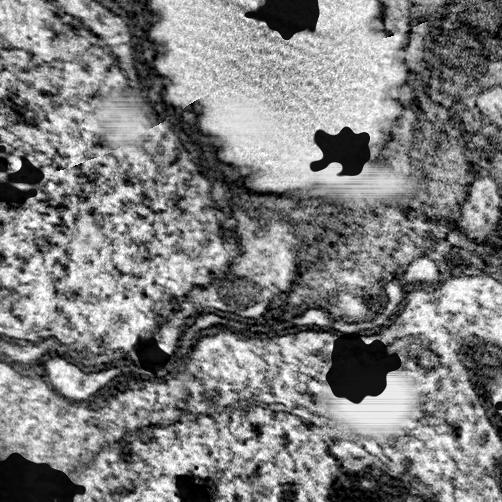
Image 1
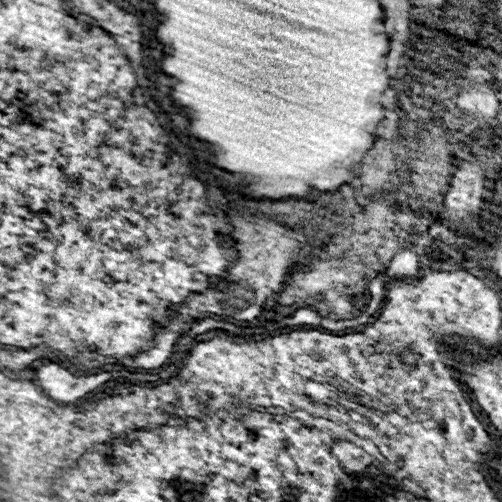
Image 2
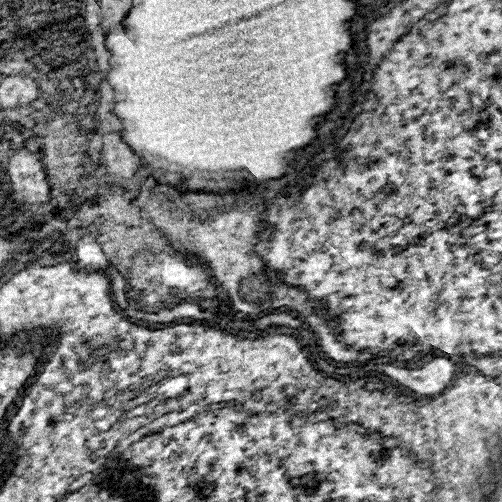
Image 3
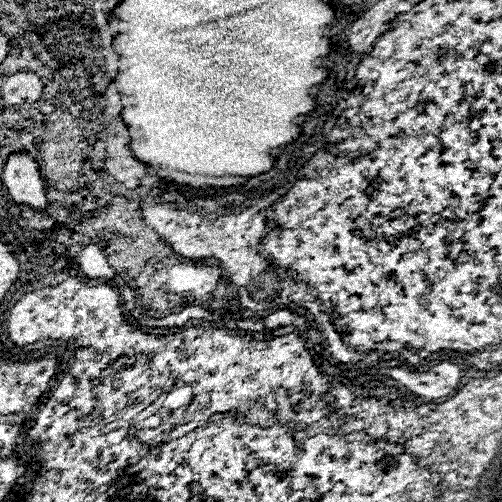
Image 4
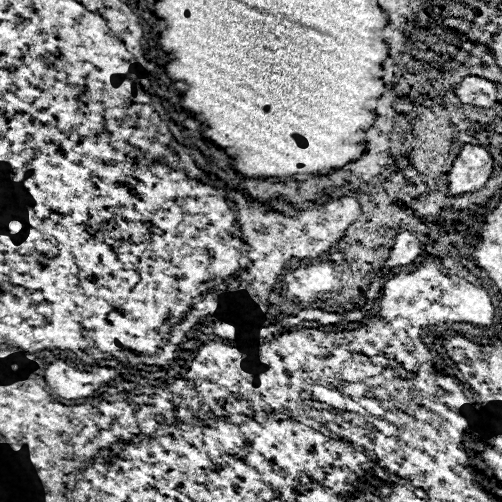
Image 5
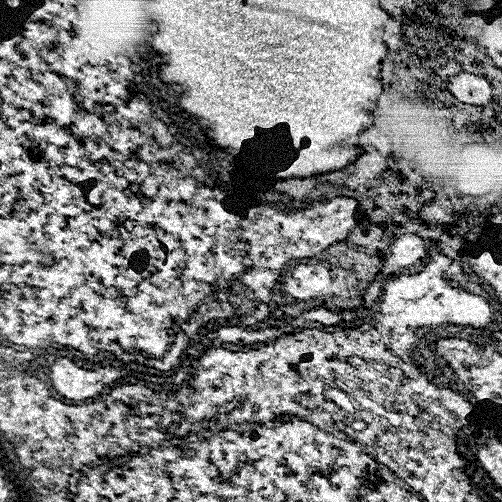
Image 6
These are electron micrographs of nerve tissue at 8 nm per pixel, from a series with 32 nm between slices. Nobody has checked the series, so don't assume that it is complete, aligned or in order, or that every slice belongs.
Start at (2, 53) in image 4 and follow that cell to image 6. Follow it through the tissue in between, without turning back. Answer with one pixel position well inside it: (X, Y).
(493, 37)

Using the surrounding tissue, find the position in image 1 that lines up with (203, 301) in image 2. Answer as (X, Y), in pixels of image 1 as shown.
(207, 296)

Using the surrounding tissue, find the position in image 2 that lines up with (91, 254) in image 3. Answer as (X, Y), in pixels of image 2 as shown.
(403, 260)

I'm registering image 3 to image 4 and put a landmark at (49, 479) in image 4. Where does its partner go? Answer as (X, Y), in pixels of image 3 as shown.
(32, 466)

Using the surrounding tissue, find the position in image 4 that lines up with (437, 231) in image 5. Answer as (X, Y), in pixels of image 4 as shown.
(58, 241)

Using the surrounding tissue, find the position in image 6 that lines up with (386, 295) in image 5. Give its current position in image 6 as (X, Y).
(387, 300)

